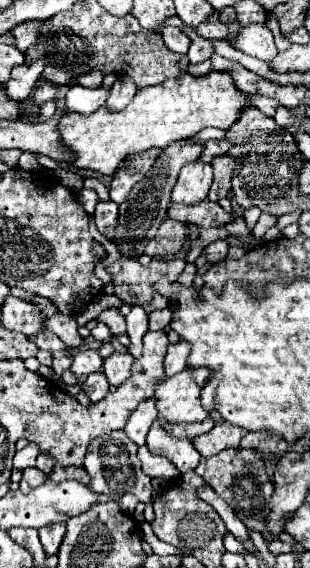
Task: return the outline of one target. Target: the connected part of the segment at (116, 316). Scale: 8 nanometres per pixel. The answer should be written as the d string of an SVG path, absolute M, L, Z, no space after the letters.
M109 308L109 310L101 312L101 314L97 316L97 320L99 320L99 322L103 322L103 324L107 324L107 326L111 328L111 332L113 332L113 334L117 334L117 336L119 336L119 334L125 334L125 332L127 332L125 316L121 316L117 308Z

